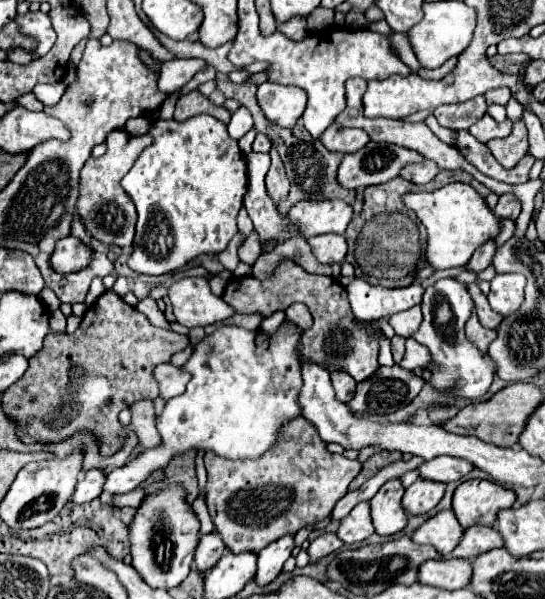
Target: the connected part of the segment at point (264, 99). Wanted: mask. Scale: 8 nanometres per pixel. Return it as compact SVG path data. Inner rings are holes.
M264 82L258 86L256 98L264 116L282 128L292 128L306 108L306 94L296 86Z

